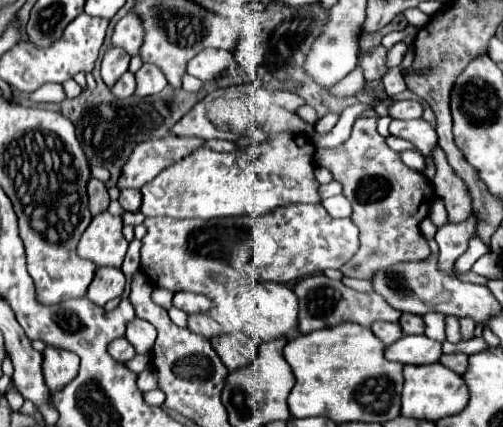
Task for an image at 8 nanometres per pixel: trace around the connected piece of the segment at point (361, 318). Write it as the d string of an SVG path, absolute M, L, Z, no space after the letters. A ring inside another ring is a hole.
M323 273L303 277L295 287L293 293L299 299L299 331L311 333L315 329L335 327L337 323L353 321L363 327L371 327L375 321L399 321L401 311L389 307L385 299L381 299L377 293L359 293L349 287L345 287L341 281L333 281L325 277Z

